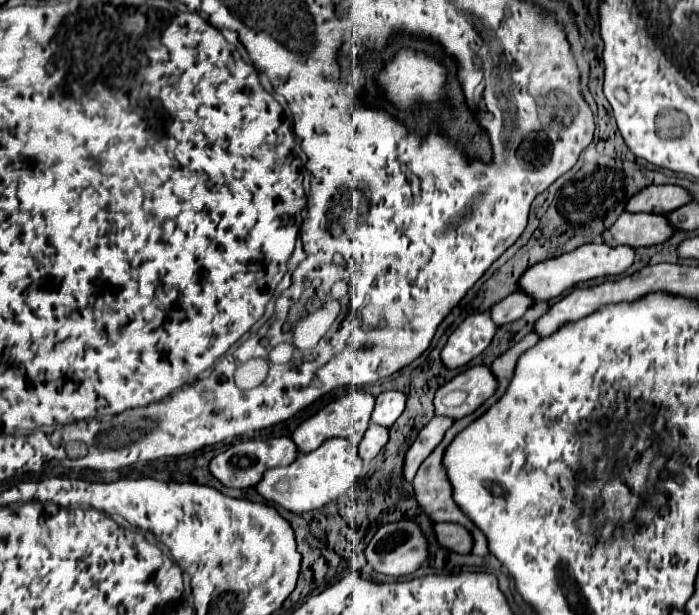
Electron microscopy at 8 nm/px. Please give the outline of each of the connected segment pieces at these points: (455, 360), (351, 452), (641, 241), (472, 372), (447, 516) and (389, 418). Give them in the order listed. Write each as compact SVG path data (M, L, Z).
M485 312L467 316L441 350L441 362L445 362L445 368L461 368L479 356L489 346L495 330L497 326Z
M333 438L309 454L299 454L297 460L289 466L267 470L255 488L265 500L277 502L289 512L301 514L309 510L319 510L325 504L337 500L345 490L355 486L359 474L361 458L357 448L353 448L351 442L345 438Z
M623 212L617 222L601 234L601 242L611 244L611 246L631 246L631 248L641 248L641 246L653 246L665 242L675 228L667 222L665 216L657 214L629 214Z
M473 366L457 374L445 386L437 388L435 394L435 416L463 418L477 410L489 396L493 396L497 380L487 366Z
M449 430L445 432L441 444L437 446L437 450L433 450L433 454L429 454L429 458L425 458L425 462L421 464L421 470L417 470L415 474L415 480L413 480L413 490L415 490L415 500L419 504L419 508L429 516L431 522L455 522L455 524L461 524L465 526L471 534L473 534L473 550L471 554L475 556L487 556L489 550L487 550L487 540L485 536L481 534L481 530L477 530L473 526L473 522L455 506L453 498L451 498L451 484L449 480L445 478L445 470L441 466L441 458L443 458L443 452L445 452L445 442L449 442Z
M383 392L375 400L375 408L371 414L371 424L379 426L391 426L405 410L405 400L407 396L403 392Z

